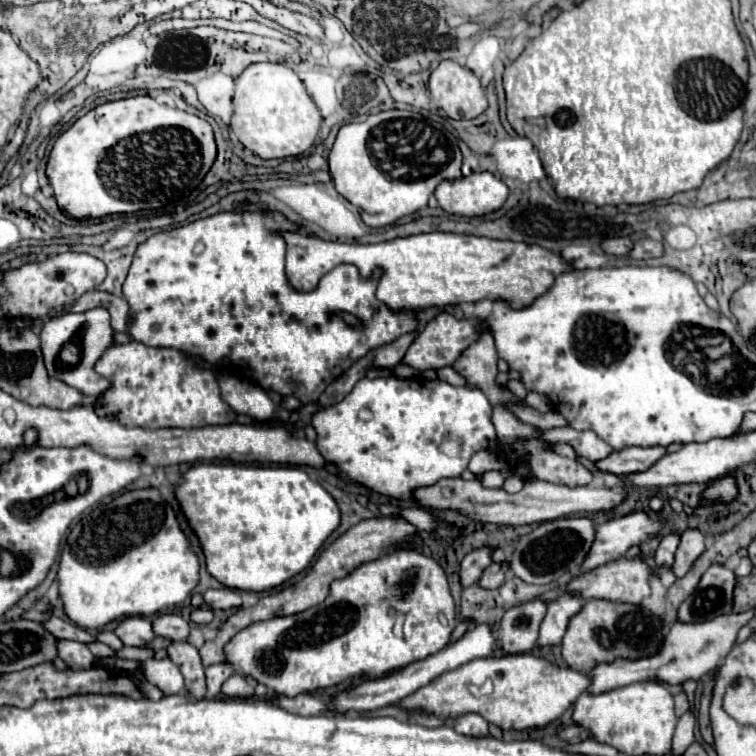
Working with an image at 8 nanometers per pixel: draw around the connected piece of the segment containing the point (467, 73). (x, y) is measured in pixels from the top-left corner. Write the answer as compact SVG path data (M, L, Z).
M442 60L430 74L428 90L438 108L454 120L476 118L488 108L480 80L472 70L461 66L459 60Z

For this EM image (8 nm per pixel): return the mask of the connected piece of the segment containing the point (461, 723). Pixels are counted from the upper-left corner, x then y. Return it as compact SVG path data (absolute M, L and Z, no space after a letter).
M464 714L452 722L452 728L466 736L488 736L488 722L480 714Z

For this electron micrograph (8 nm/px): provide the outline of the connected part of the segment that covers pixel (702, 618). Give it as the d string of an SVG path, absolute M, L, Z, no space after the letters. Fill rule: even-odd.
M712 564L702 576L696 592L678 608L680 622L708 622L732 610L736 576L720 564Z

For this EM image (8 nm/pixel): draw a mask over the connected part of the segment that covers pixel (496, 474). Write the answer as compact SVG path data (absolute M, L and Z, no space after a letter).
M491 470L482 475L481 482L487 488L501 488L503 487L504 477L500 471Z

